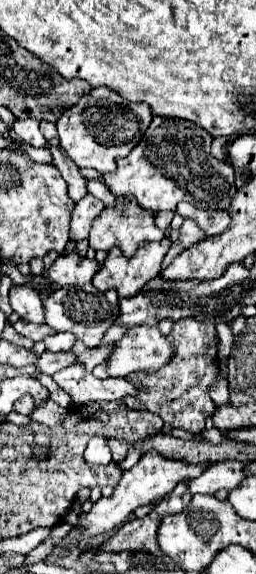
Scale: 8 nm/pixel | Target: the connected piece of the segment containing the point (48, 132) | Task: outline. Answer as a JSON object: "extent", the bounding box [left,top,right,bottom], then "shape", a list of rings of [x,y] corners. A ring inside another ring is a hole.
{"extent":[39,121,59,147],"shape":[[[41,121],[39,127],[41,127],[41,133],[45,135],[49,147],[59,145],[59,143],[57,143],[57,127],[55,127],[55,123],[51,123],[51,121]]]}

